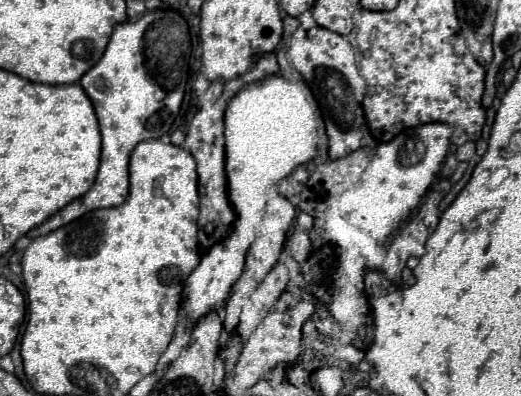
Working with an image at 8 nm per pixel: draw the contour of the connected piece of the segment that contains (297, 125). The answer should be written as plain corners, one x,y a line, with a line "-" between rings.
270,73
260,81
244,85
226,105
224,109
224,141
226,141
226,193
230,207
234,211
234,219
226,231
226,235
210,247
200,263
188,275
186,287
186,309
184,317
200,317
210,307
218,307
226,301
232,285
242,275
242,267
246,263
246,255
256,239
256,225
260,223
266,209
266,191
276,187
288,175
292,175
298,167
316,159
318,155
318,103
311,91
300,91
296,83
286,79
280,73

